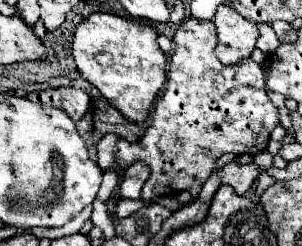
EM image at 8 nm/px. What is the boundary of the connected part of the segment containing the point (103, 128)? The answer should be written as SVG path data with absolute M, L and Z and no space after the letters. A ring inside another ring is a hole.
M93 99L91 107L87 109L83 121L77 123L77 131L83 137L87 149L89 149L89 157L95 161L95 147L97 141L107 135L107 133L115 133L119 137L123 137L125 141L133 143L139 141L141 137L141 127L127 121L117 109L113 109L105 99Z

